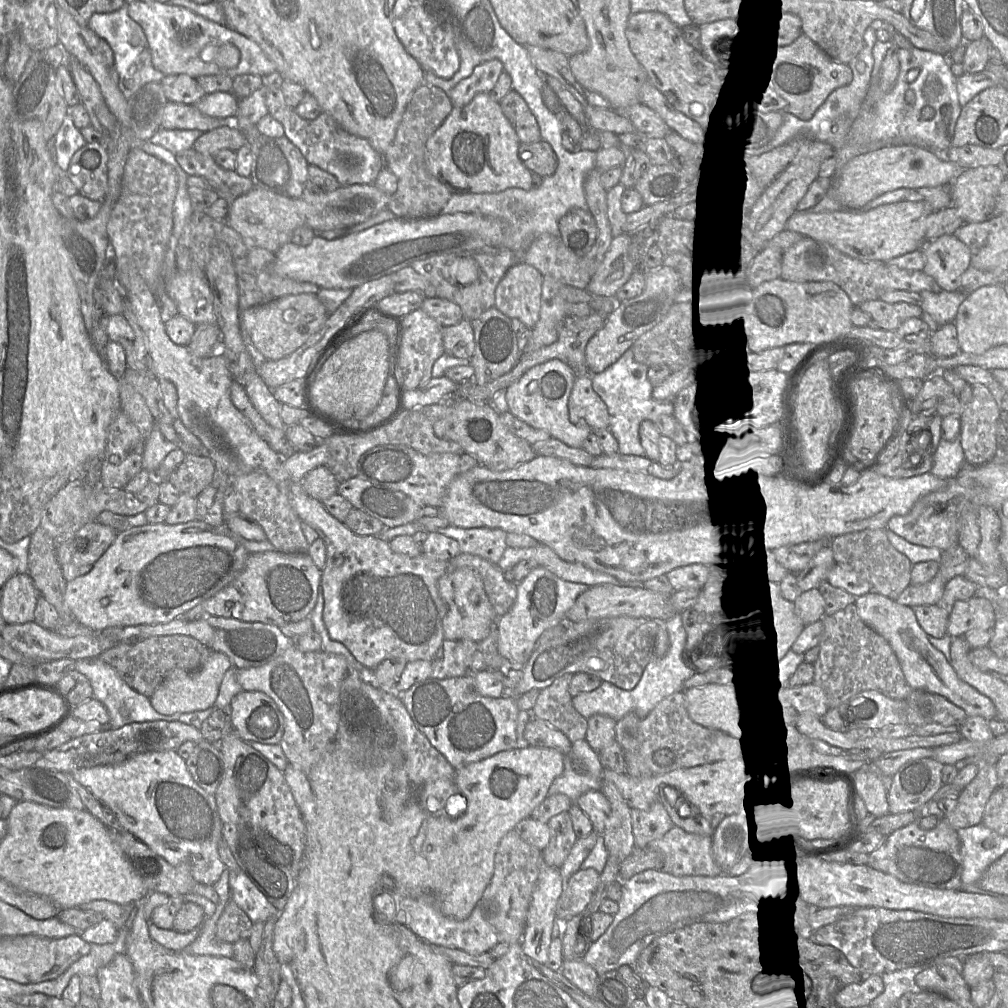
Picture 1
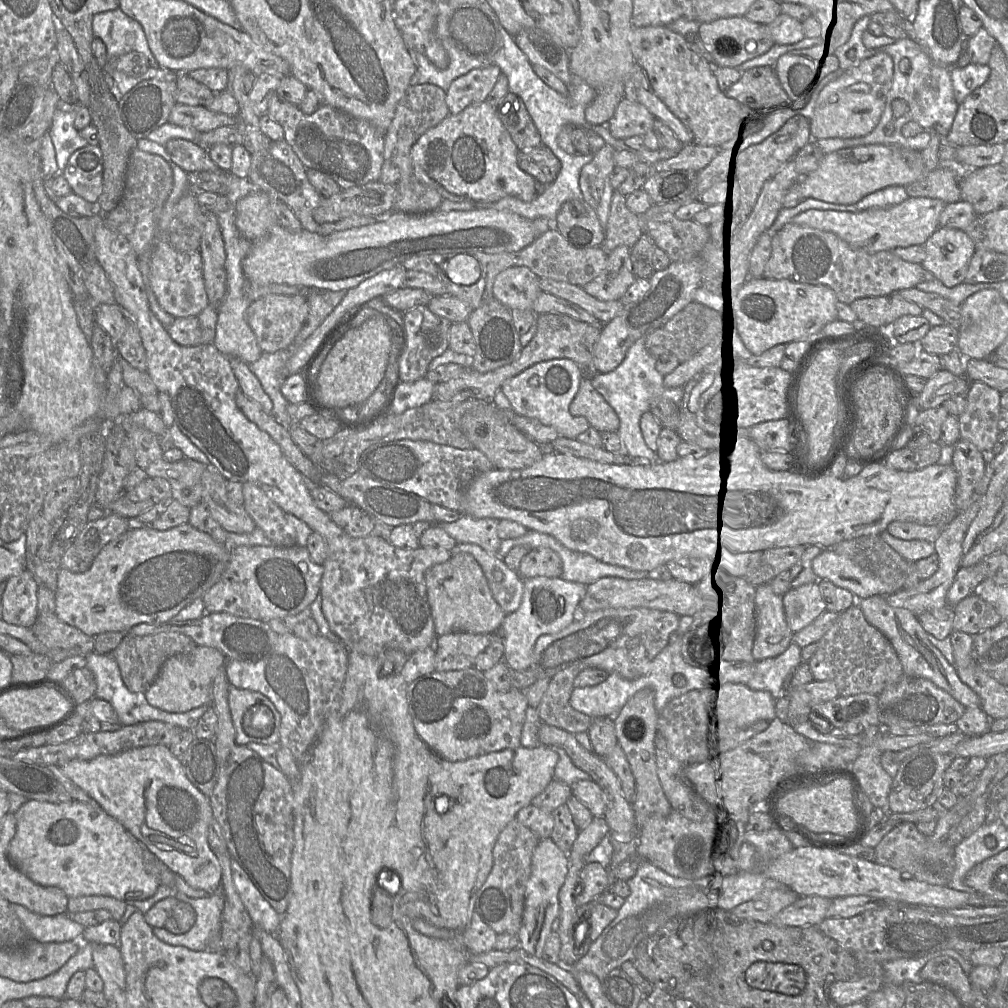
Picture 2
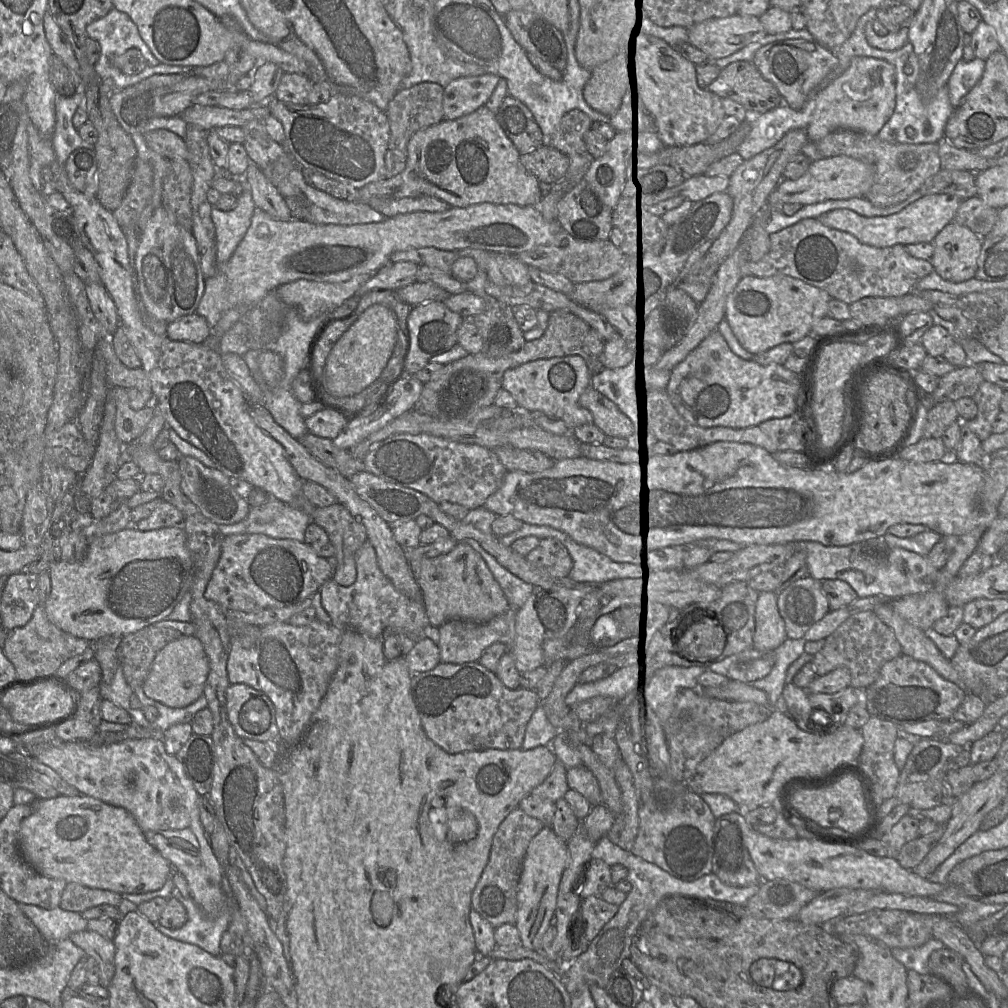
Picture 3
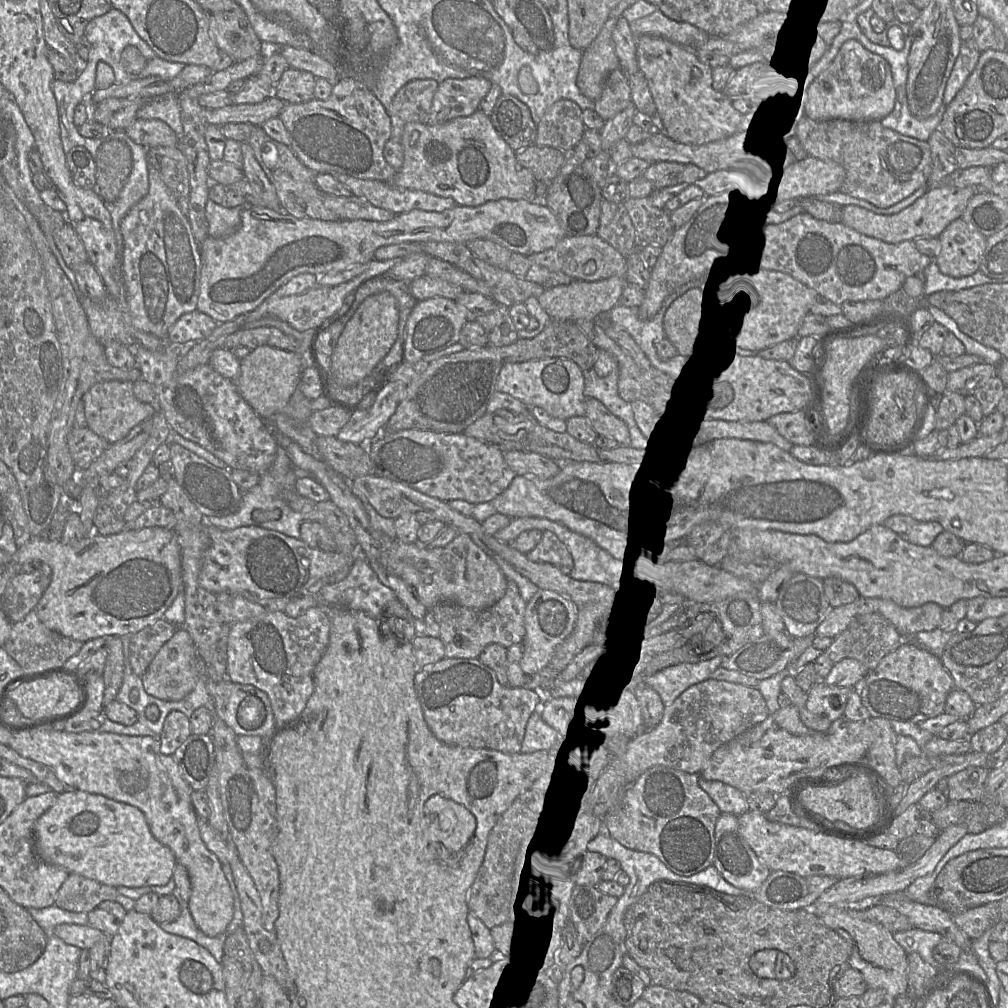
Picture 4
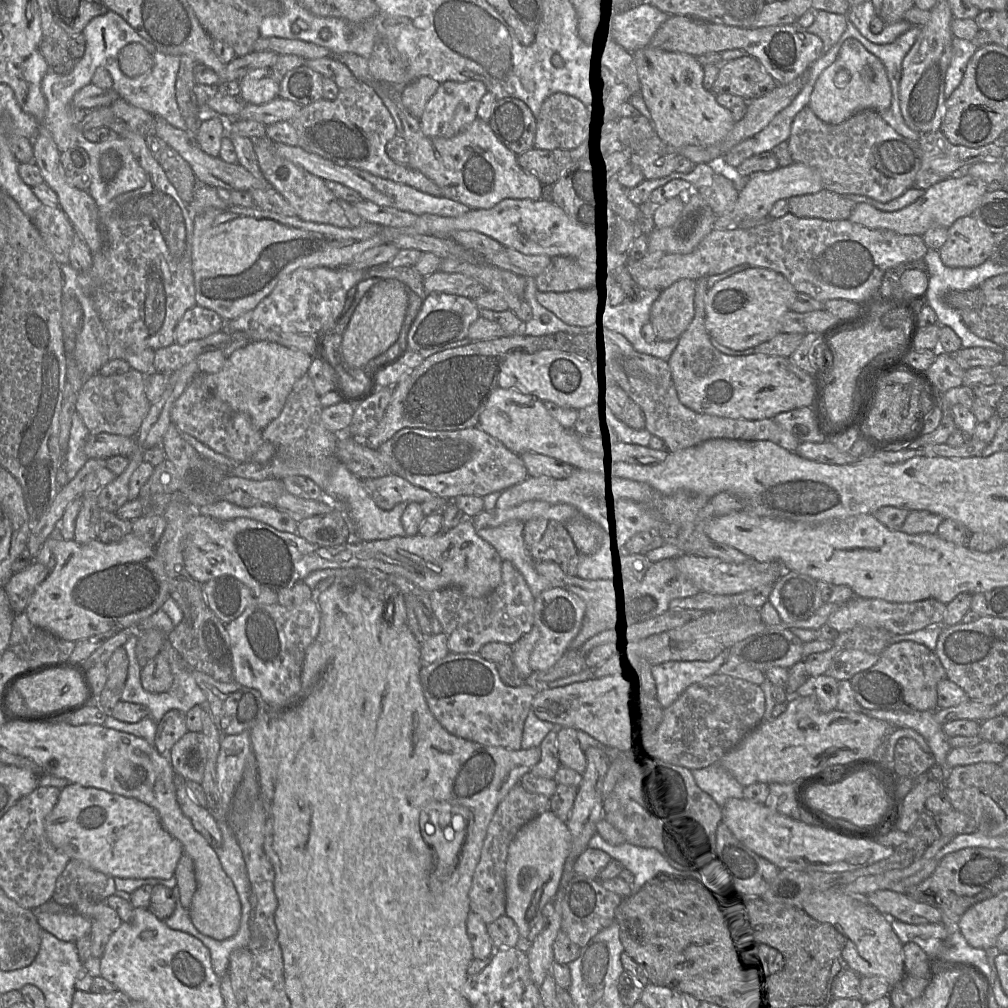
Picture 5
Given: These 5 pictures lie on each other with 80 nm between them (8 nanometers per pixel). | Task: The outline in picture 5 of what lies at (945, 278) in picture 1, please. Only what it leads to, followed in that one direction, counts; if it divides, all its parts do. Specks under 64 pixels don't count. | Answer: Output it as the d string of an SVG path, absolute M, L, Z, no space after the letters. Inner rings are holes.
M964 216L948 228L948 238L940 248L942 262L951 268L971 268L990 258L995 234L973 216Z

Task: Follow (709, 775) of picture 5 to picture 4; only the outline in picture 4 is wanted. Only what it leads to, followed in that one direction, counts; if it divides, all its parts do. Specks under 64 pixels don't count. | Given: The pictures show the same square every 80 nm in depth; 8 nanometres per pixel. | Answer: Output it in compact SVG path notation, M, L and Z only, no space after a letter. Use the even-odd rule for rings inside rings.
M698 779L699 786L716 803L722 813L732 813L737 816L748 811L745 794L735 787L720 781Z

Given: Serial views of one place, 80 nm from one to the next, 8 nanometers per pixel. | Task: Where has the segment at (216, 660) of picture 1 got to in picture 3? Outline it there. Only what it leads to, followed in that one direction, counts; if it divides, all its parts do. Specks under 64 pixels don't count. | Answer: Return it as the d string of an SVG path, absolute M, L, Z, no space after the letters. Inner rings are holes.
M183 635L171 641L156 655L142 687L146 696L171 708L183 708L204 694L209 660L195 636Z

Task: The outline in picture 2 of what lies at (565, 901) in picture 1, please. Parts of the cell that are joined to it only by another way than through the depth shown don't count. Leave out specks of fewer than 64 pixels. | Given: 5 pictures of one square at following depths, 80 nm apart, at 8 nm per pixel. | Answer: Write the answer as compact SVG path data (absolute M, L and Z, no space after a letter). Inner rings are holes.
M598 862L585 864L579 877L582 891L575 898L577 908L595 901L600 895L610 889L612 884L612 876L608 873L607 868L604 868Z

